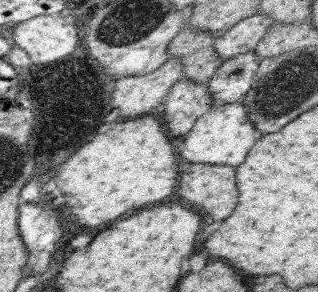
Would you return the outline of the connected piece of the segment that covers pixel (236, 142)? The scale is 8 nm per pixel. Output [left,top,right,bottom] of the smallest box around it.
[179,99,263,166]

